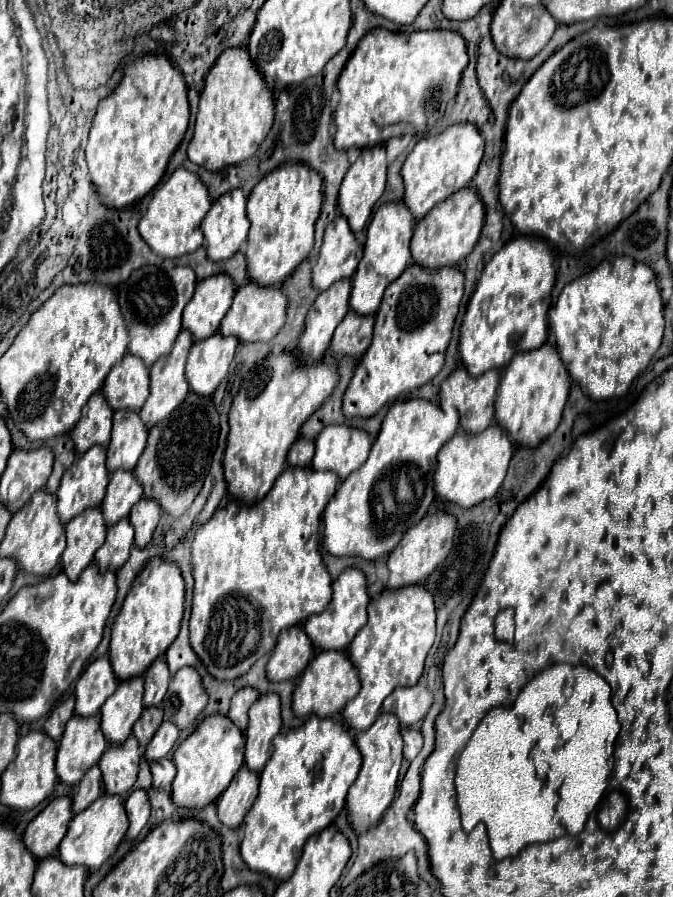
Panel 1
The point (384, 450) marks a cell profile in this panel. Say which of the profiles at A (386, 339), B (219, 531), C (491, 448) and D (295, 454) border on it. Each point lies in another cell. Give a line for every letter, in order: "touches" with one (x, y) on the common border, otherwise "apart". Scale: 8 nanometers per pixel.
A: touches (400, 397)
B: touches (322, 516)
C: touches (436, 465)
D: apart

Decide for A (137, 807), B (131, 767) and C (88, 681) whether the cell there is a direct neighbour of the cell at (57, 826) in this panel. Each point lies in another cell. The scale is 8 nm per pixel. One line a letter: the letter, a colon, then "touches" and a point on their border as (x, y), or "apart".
A: apart
B: apart
C: apart

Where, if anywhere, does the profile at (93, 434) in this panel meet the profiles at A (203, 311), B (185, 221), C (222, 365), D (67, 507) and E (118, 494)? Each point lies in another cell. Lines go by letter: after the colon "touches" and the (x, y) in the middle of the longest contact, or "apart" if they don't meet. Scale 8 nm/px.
A: apart
B: apart
C: apart
D: touches (91, 447)
E: apart

